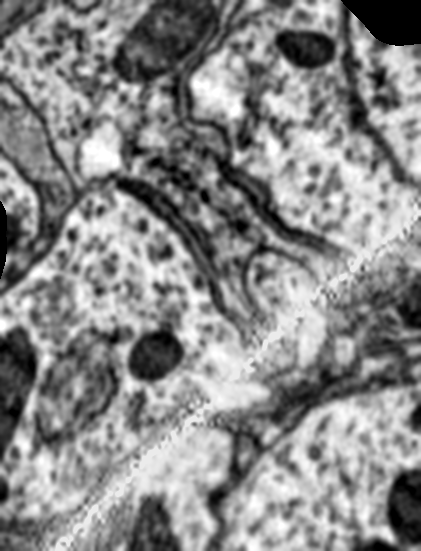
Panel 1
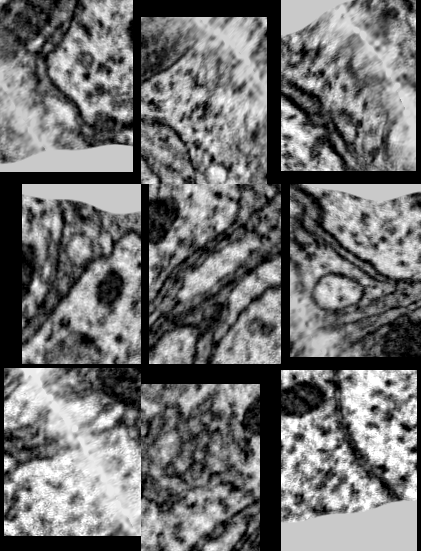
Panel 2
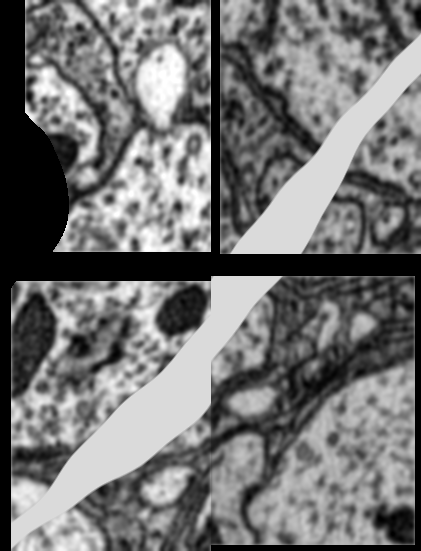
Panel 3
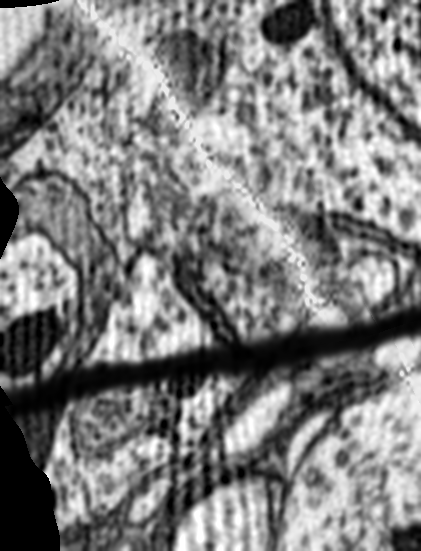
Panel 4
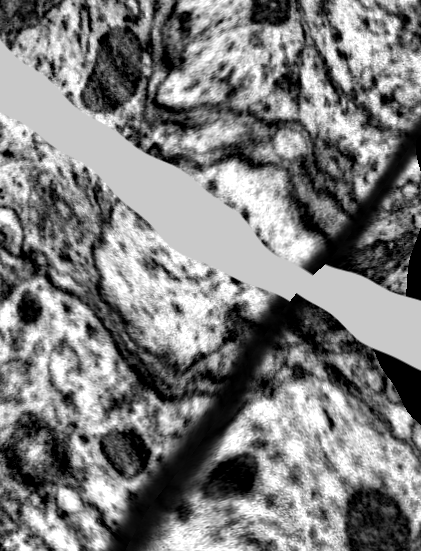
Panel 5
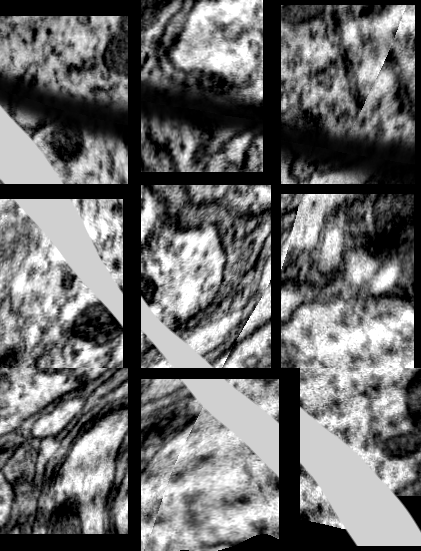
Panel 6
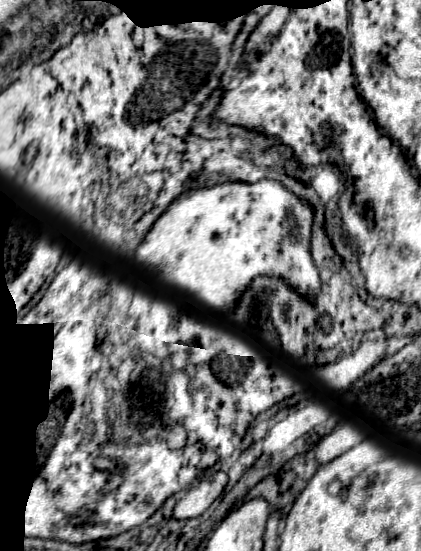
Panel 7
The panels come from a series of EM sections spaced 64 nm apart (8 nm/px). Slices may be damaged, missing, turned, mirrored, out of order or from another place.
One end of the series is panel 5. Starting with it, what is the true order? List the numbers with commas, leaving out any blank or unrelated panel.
5, 7, 6, 2, 4, 1, 3

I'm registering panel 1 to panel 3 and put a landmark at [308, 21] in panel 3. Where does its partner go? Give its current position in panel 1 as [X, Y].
[284, 116]

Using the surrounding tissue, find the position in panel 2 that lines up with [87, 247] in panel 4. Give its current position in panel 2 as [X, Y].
[184, 182]

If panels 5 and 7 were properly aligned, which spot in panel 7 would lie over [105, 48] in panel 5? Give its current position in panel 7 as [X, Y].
[162, 63]

